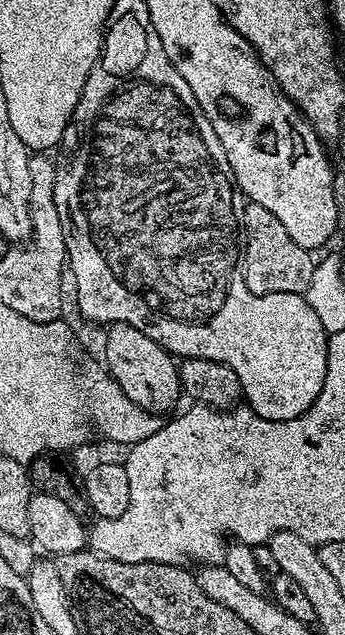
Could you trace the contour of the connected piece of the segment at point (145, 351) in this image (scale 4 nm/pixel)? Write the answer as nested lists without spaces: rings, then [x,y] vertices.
[[[114,323],[107,328],[104,335],[104,359],[106,370],[130,397],[134,405],[146,409],[152,415],[163,416],[179,399],[180,368],[177,360],[162,345],[158,345],[150,337],[143,335],[134,325]]]

